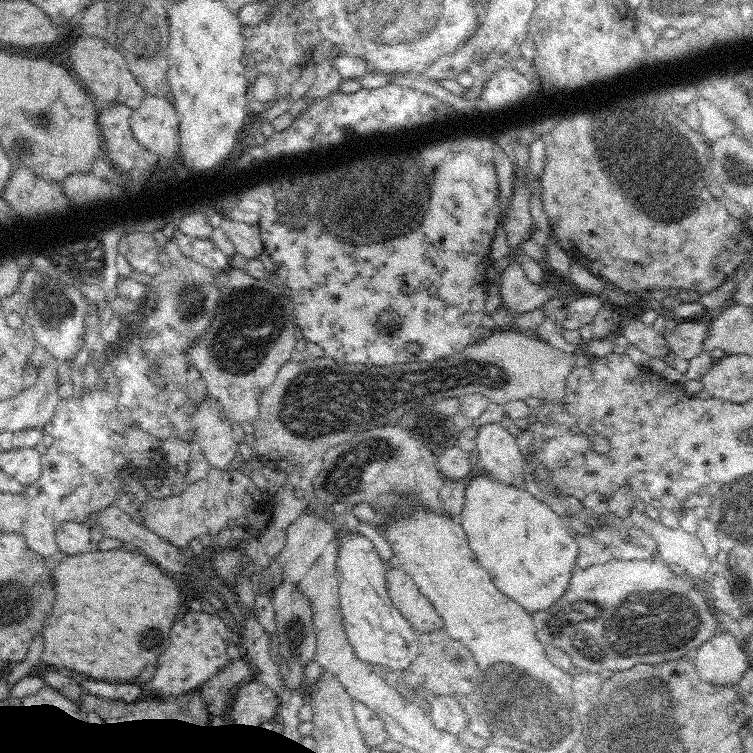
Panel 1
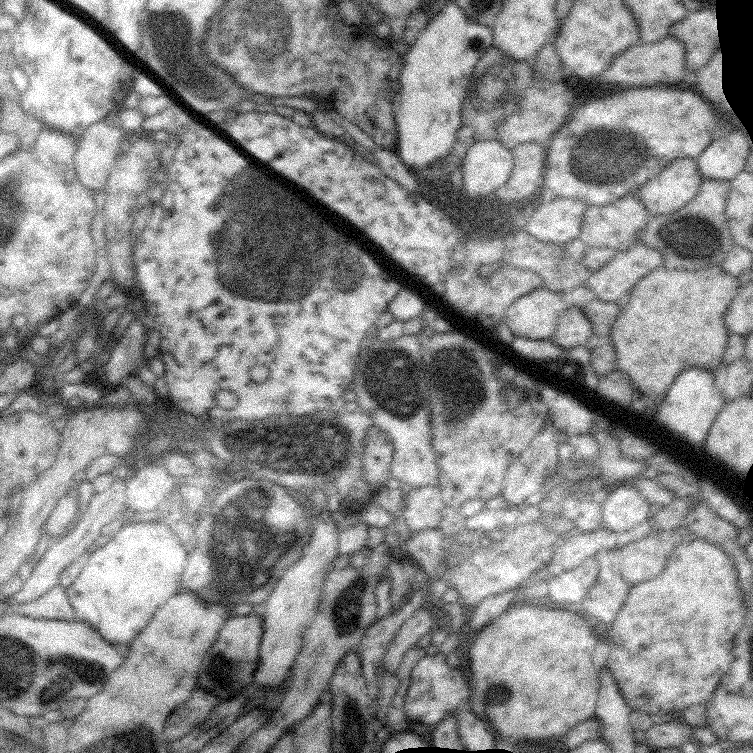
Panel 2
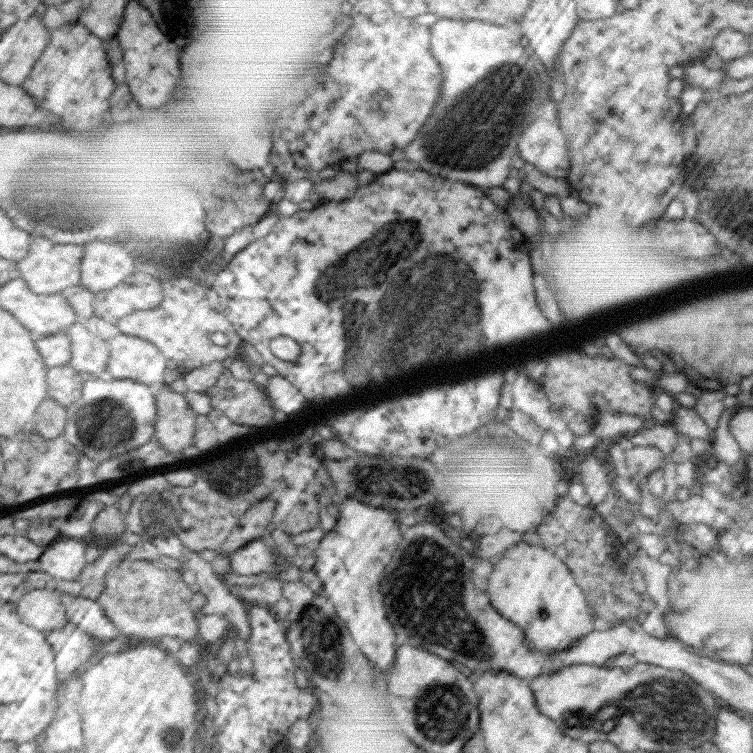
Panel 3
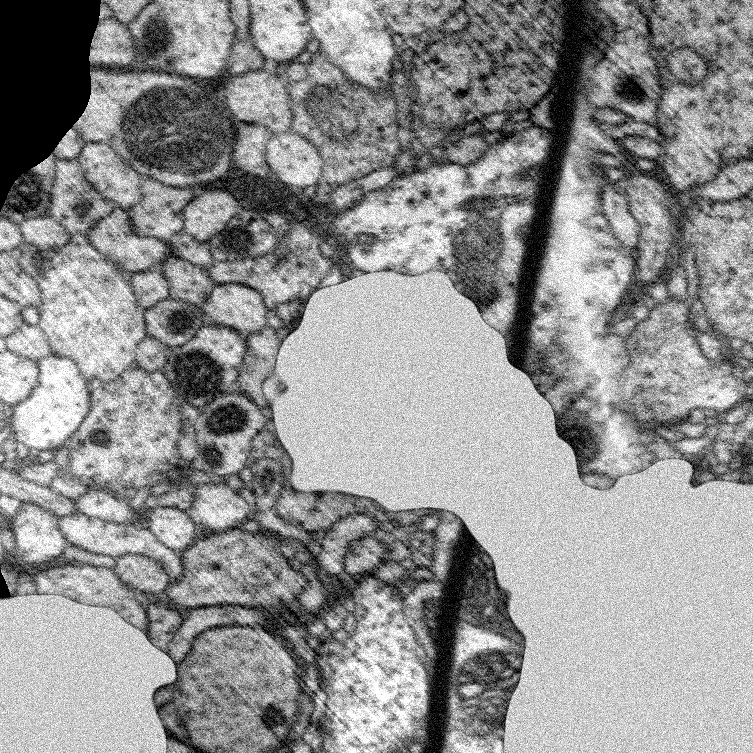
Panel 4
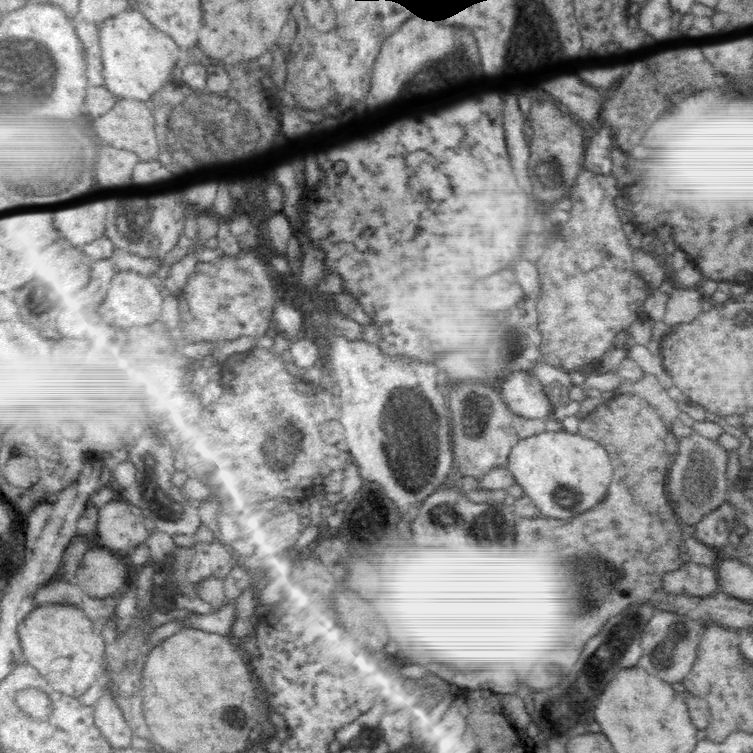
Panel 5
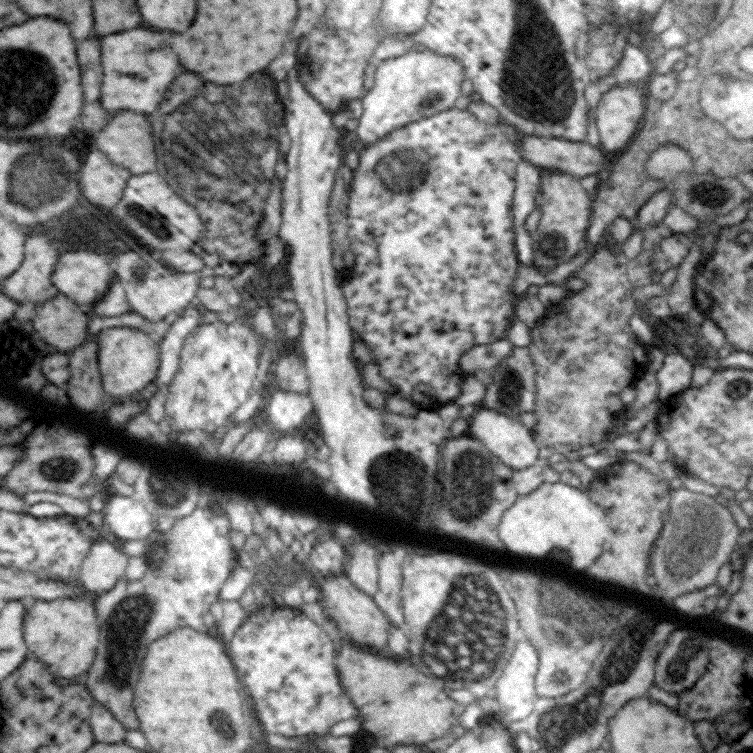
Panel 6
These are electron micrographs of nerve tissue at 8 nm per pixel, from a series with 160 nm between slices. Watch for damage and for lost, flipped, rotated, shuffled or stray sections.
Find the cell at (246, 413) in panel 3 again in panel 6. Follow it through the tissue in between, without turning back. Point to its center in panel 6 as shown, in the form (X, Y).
(217, 370)

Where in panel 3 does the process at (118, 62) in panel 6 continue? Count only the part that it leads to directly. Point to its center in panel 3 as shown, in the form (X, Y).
(152, 67)

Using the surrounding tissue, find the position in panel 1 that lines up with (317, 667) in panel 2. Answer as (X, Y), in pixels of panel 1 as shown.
(322, 614)

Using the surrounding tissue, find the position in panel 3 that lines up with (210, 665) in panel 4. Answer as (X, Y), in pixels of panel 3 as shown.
(109, 696)

